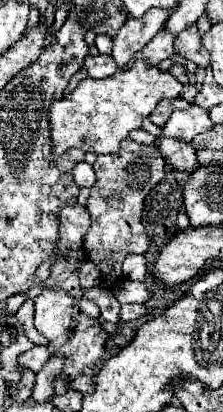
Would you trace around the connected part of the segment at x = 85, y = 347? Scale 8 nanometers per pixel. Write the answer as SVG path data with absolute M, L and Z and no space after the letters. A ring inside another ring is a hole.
M71 254L57 260L47 278L47 288L35 298L35 328L49 340L47 348L51 354L63 354L63 358L67 358L67 366L63 366L63 374L59 374L59 378L63 378L65 382L75 380L81 374L83 366L89 368L97 366L105 352L105 340L109 338L109 334L101 328L99 320L87 318L79 312L81 298L81 286L77 278L79 260L81 260L79 254Z

